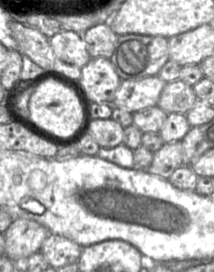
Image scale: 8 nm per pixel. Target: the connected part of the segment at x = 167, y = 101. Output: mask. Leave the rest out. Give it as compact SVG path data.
M180 79L166 83L157 106L167 114L186 114L197 101L192 87Z

